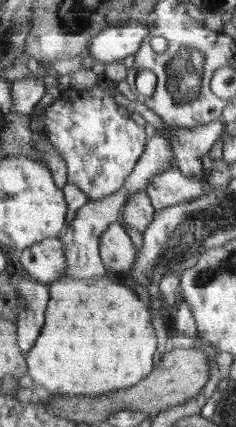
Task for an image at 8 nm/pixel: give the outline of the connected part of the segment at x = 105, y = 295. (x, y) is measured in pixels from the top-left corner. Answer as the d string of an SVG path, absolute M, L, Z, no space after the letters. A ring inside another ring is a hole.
M113 275L98 279L64 277L57 280L50 285L49 307L42 334L34 348L25 354L34 385L44 387L51 394L74 396L120 392L136 386L154 370L154 356L158 352L158 338L150 312L147 299L132 286L117 283Z

